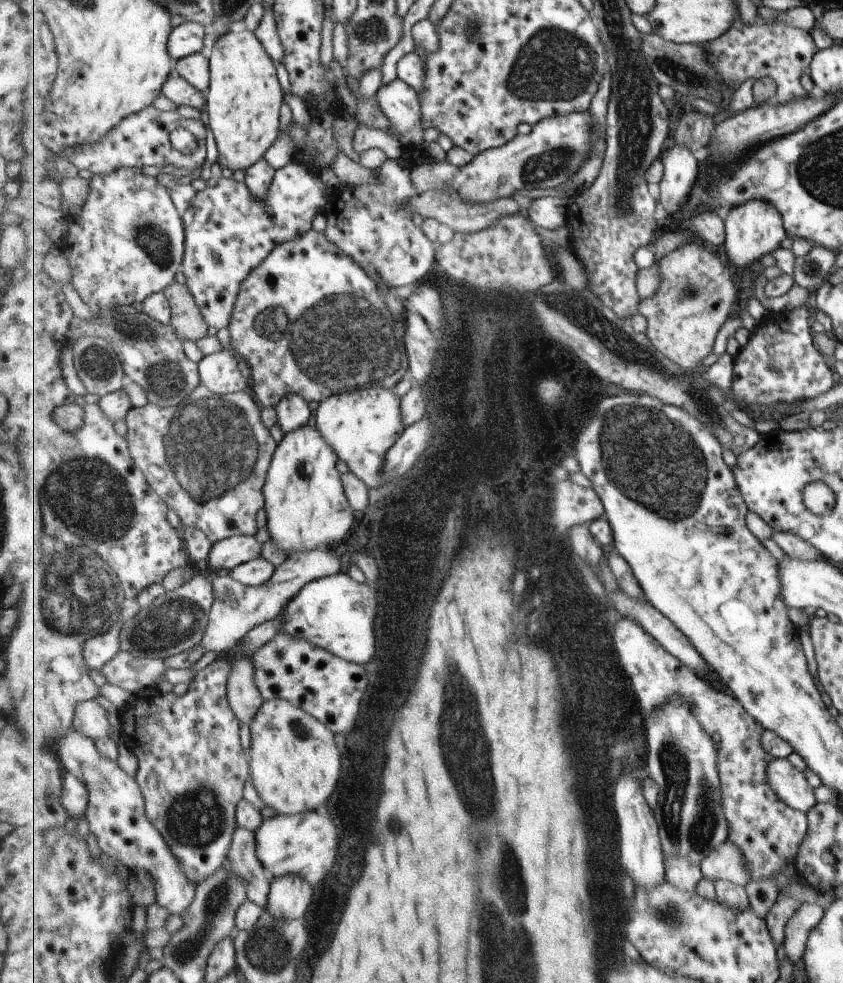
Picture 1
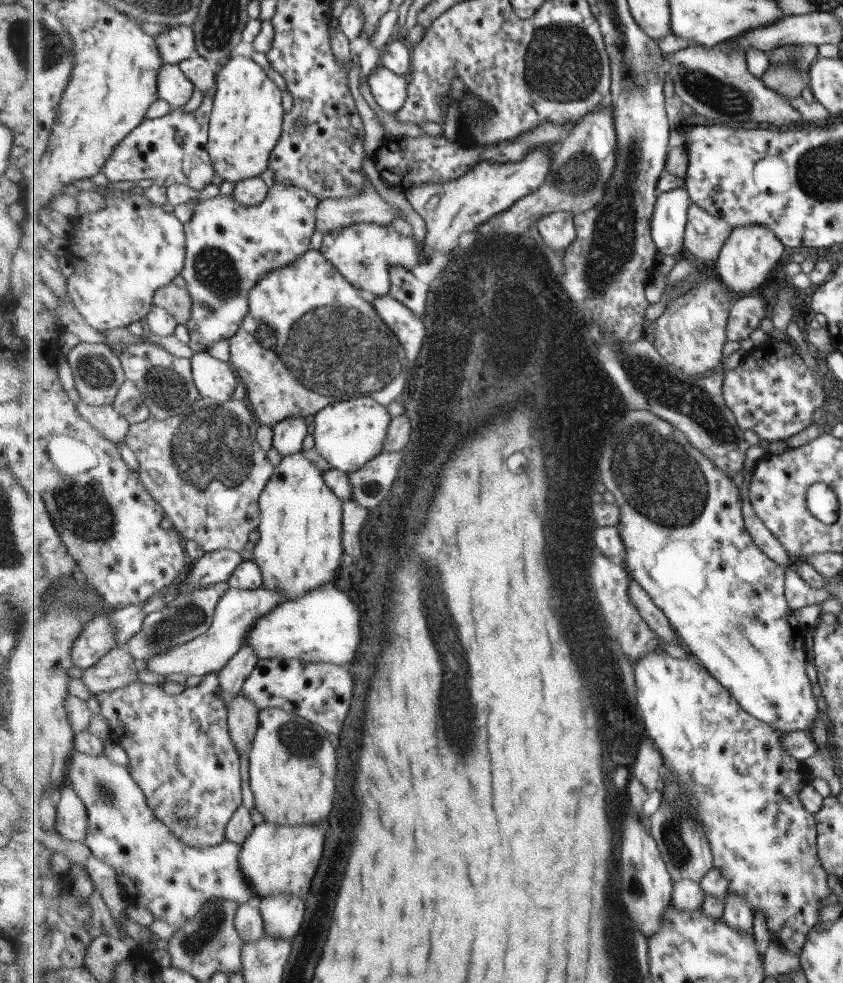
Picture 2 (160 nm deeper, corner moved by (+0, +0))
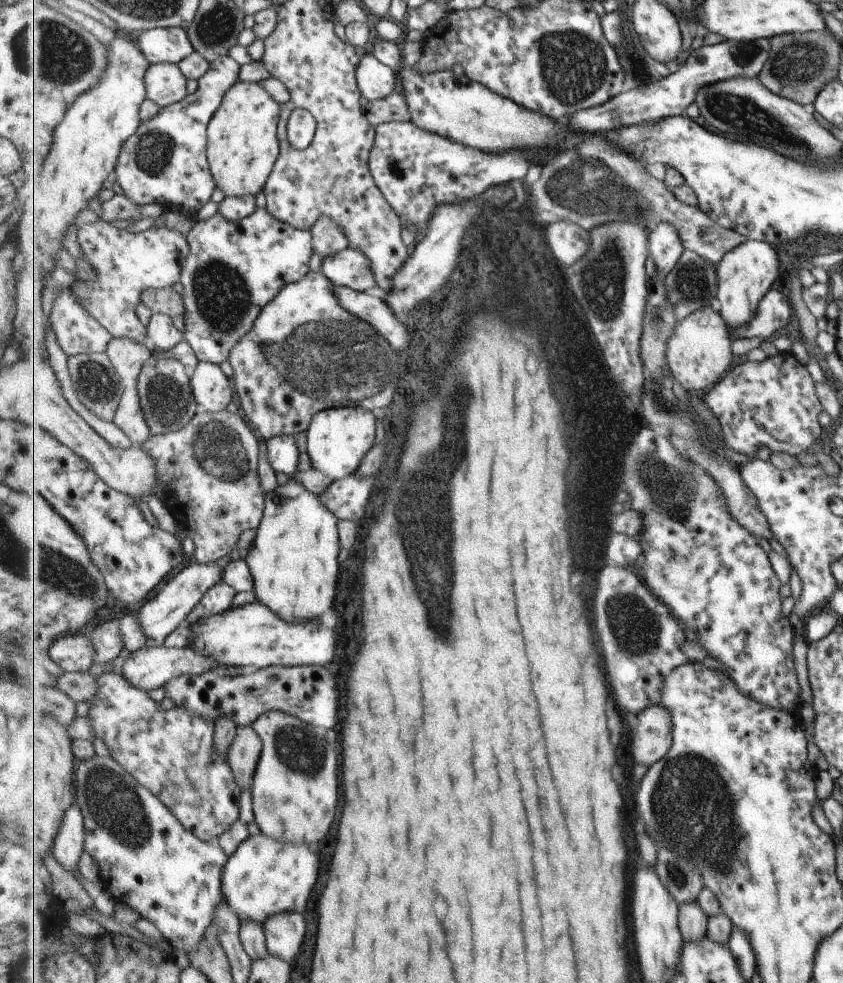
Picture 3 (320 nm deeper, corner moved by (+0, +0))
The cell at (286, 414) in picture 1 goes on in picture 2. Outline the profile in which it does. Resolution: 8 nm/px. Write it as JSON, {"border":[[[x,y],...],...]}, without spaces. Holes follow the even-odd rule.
{"border":[[[291,417],[273,428],[274,448],[281,457],[296,455],[303,450],[307,433],[312,432],[308,423],[307,419]]]}

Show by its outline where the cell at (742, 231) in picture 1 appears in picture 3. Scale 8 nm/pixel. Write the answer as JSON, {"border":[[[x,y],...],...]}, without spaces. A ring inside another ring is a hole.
{"border":[[[750,239],[727,253],[726,257],[717,265],[716,304],[723,320],[732,331],[748,325],[758,315],[760,302],[765,300],[773,282],[779,278],[781,264],[777,258],[777,251],[775,246],[770,243]]]}

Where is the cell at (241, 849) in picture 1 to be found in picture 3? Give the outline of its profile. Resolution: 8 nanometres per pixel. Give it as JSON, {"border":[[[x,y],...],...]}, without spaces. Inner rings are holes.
{"border":[[[95,756],[89,760],[80,761],[74,774],[74,785],[76,786],[75,804],[81,809],[86,826],[86,851],[79,861],[79,874],[89,882],[102,882],[104,888],[111,894],[111,898],[116,903],[123,903],[133,907],[143,918],[147,918],[162,934],[163,938],[169,943],[172,949],[183,950],[185,953],[197,953],[201,941],[212,929],[214,921],[214,912],[223,901],[226,900],[225,890],[222,886],[223,869],[226,868],[227,861],[230,860],[229,854],[223,850],[223,847],[217,842],[203,842],[192,830],[189,830],[172,812],[164,805],[162,799],[154,792],[151,792],[143,783],[134,777],[112,756]]]}

